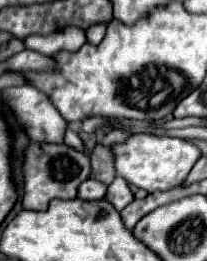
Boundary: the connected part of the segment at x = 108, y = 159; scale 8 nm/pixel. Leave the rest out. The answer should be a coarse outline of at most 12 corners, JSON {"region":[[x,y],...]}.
{"region":[[111,147],[91,151],[91,179],[109,185],[115,179]]}

